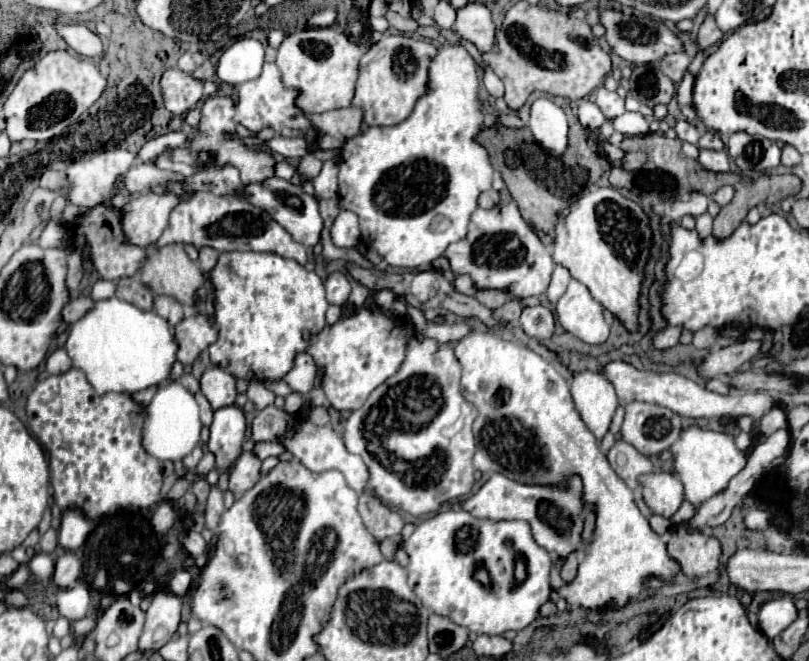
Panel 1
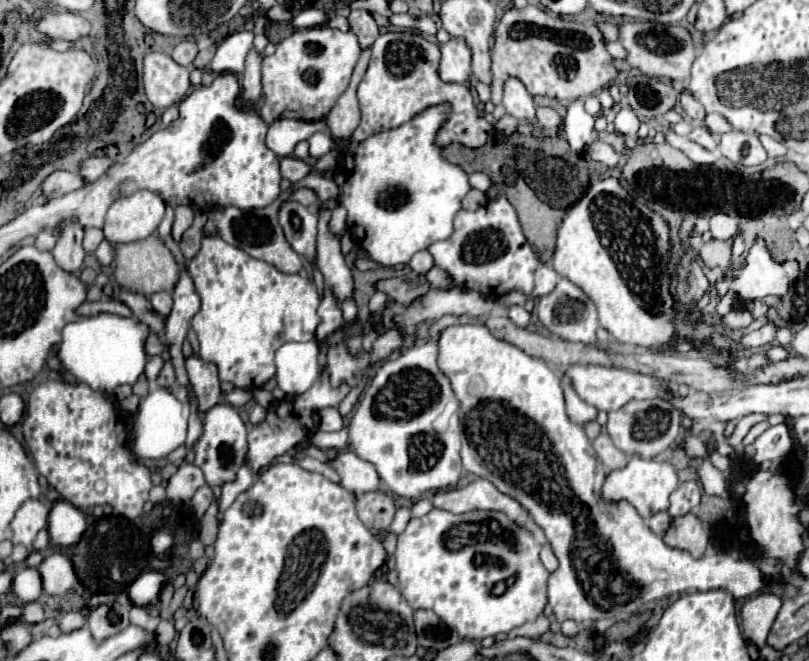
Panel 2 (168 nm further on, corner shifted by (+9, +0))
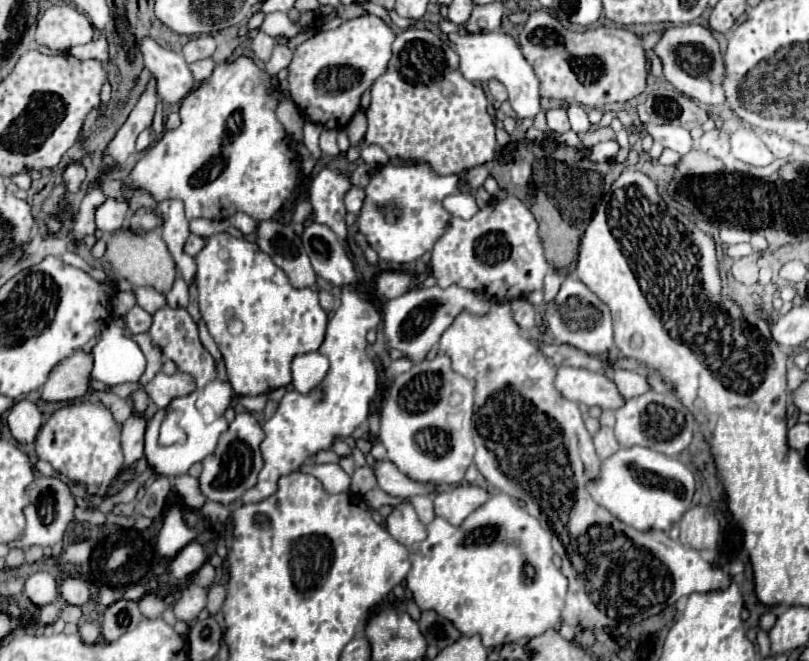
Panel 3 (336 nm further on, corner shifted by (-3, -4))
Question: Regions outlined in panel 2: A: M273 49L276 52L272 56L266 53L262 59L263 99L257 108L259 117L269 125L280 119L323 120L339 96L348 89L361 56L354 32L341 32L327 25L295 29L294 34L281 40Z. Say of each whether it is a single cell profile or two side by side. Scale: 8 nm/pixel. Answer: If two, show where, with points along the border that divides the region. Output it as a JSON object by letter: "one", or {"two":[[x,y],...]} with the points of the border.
{"A":"one"}

